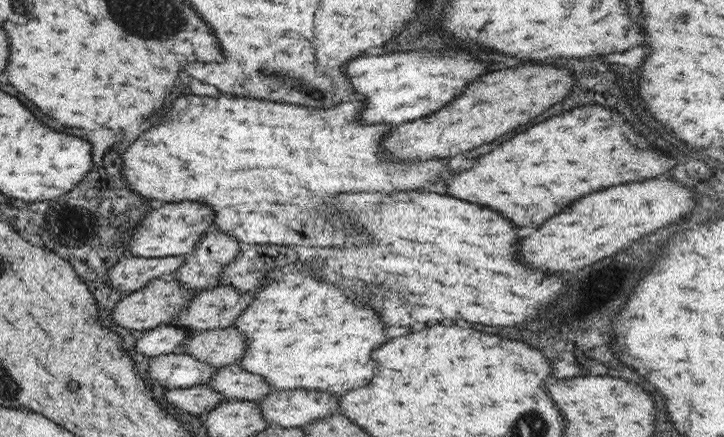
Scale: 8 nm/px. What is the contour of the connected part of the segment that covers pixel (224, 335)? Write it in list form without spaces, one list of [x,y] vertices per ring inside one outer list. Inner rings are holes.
[[[234,326],[193,332],[184,340],[181,353],[217,369],[238,363],[245,352],[247,339]]]

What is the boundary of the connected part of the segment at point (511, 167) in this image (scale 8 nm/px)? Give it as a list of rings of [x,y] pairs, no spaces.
[[[581,106],[581,108],[573,108],[571,112],[547,118],[527,128],[525,132],[519,132],[511,140],[493,148],[489,154],[483,154],[481,160],[469,170],[453,172],[445,180],[445,186],[449,190],[449,196],[467,200],[479,206],[487,206],[499,212],[501,216],[507,216],[515,226],[539,226],[549,216],[565,208],[565,198],[569,206],[573,200],[589,192],[597,192],[601,188],[609,188],[623,182],[653,178],[661,172],[671,170],[673,166],[675,166],[675,158],[655,150],[649,144],[649,140],[643,138],[617,112],[611,112],[609,108],[603,108],[603,106]]]

